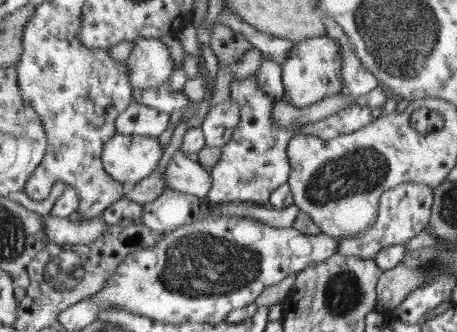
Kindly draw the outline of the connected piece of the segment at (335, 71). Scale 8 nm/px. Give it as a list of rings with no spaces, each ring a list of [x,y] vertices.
[[[322,35],[316,38],[307,38],[296,45],[292,45],[288,59],[282,63],[283,86],[286,88],[286,98],[290,105],[296,108],[306,108],[323,98],[338,95],[343,89],[343,66],[340,57],[340,45]]]

